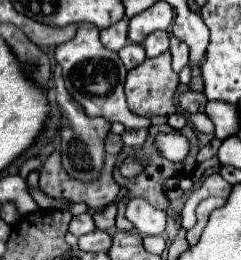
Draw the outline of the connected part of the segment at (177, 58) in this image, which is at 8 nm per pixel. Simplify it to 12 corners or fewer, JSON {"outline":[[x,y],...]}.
{"outline":[[170,35],[172,69],[178,73],[188,63],[188,47]]}

